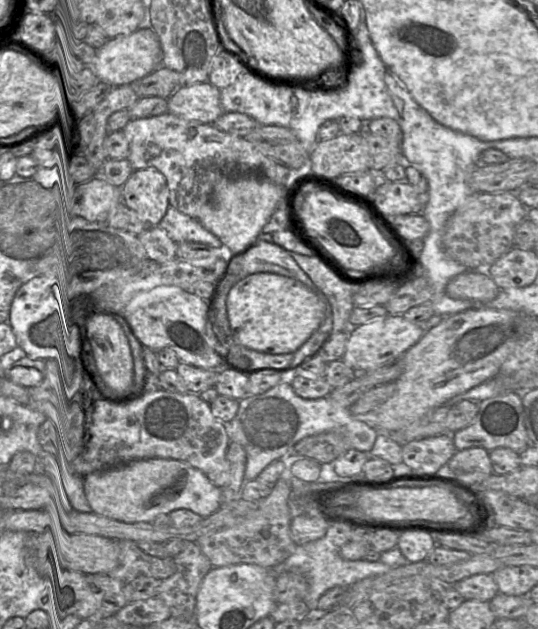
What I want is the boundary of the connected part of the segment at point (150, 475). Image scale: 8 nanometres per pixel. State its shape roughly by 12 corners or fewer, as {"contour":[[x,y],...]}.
{"contour":[[137,459],[83,477],[91,512],[207,517],[221,488],[186,462]]}

